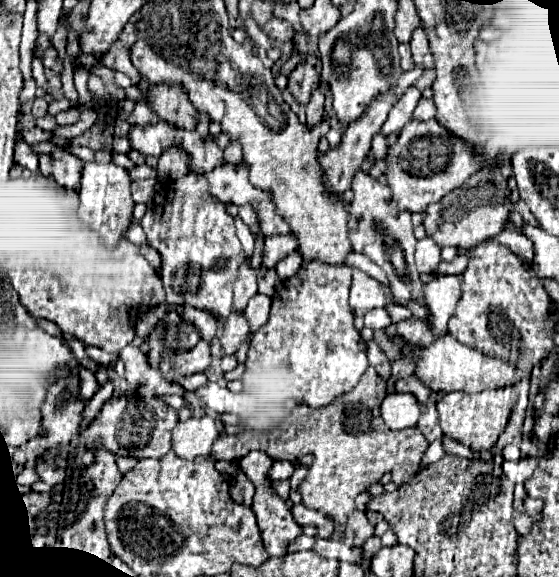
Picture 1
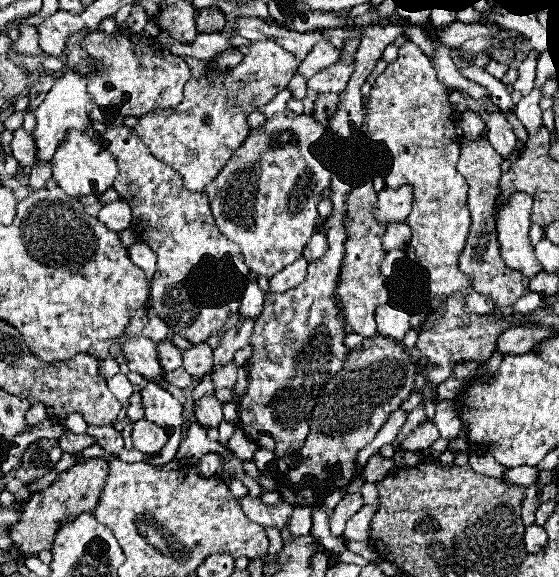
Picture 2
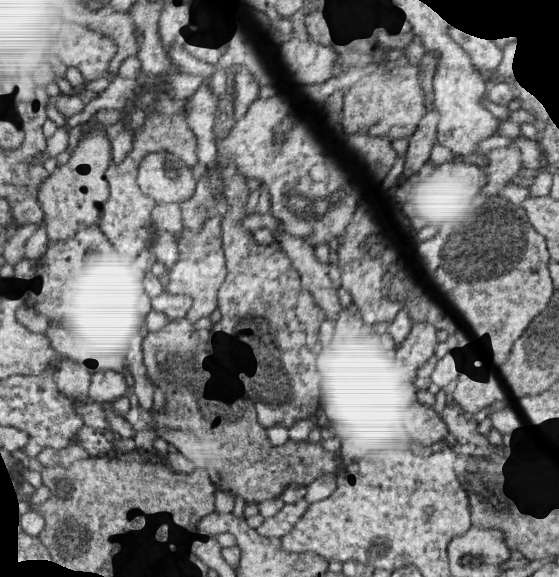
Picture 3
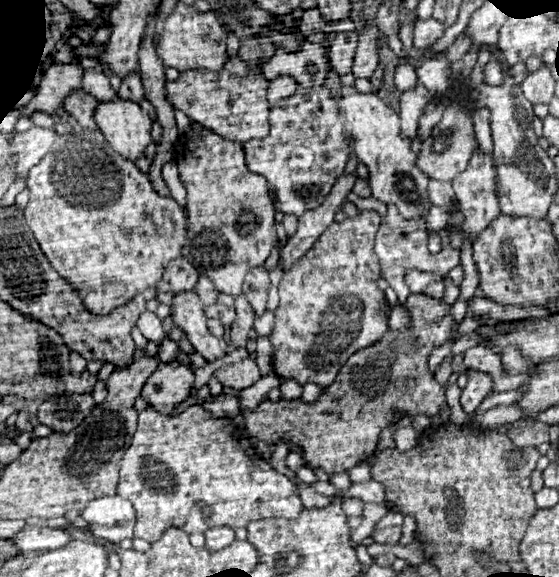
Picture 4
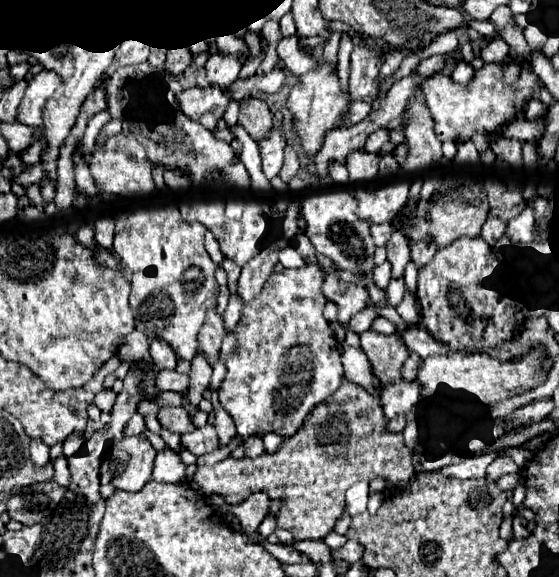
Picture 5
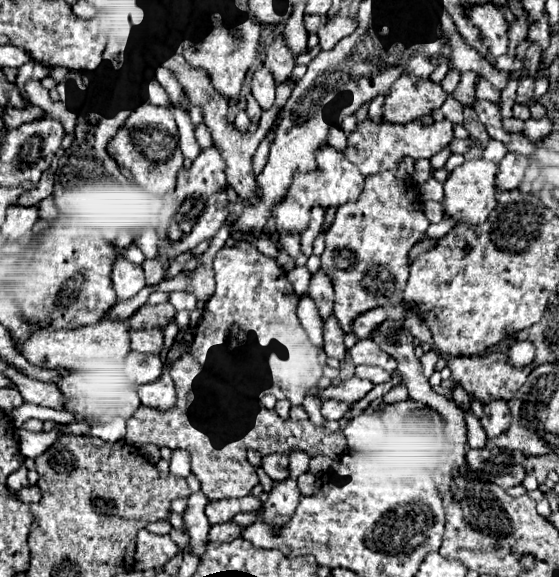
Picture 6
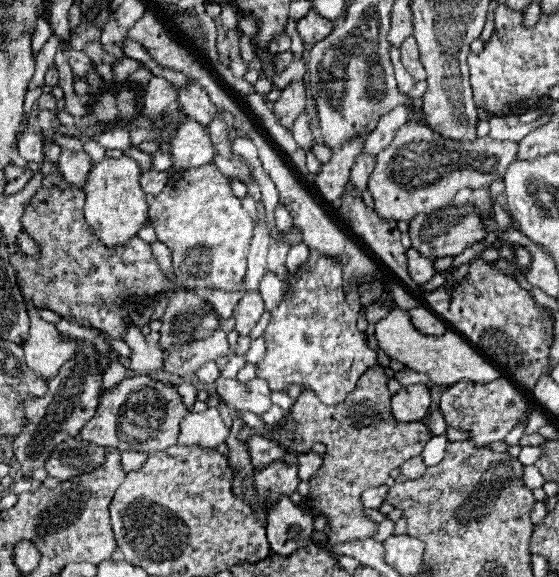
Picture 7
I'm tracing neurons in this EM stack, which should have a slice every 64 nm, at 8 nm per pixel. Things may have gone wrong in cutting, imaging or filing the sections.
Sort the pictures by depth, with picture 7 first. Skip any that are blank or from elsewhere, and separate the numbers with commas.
7, 1, 6, 5, 4, 3, 2

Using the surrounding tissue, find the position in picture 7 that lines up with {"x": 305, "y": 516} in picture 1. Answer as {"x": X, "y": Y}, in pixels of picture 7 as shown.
{"x": 310, "y": 511}

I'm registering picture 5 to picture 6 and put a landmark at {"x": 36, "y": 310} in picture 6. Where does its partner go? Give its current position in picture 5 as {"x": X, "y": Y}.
{"x": 501, "y": 342}

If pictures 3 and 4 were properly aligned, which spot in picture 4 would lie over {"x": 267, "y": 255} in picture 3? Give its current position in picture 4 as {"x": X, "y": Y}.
{"x": 337, "y": 232}

